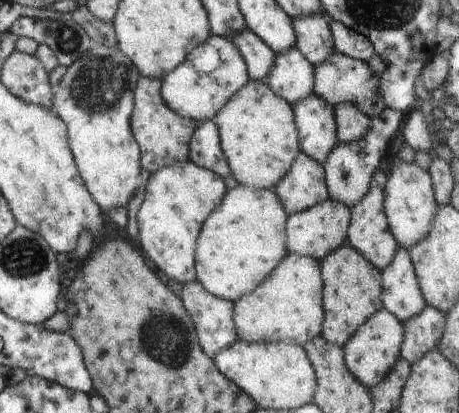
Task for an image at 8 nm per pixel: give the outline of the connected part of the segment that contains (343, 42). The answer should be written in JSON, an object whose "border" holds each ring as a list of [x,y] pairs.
{"border":[[[332,19],[329,20],[329,23],[336,52],[365,62],[368,62],[370,57],[374,55],[372,42],[365,35],[359,34]]]}

